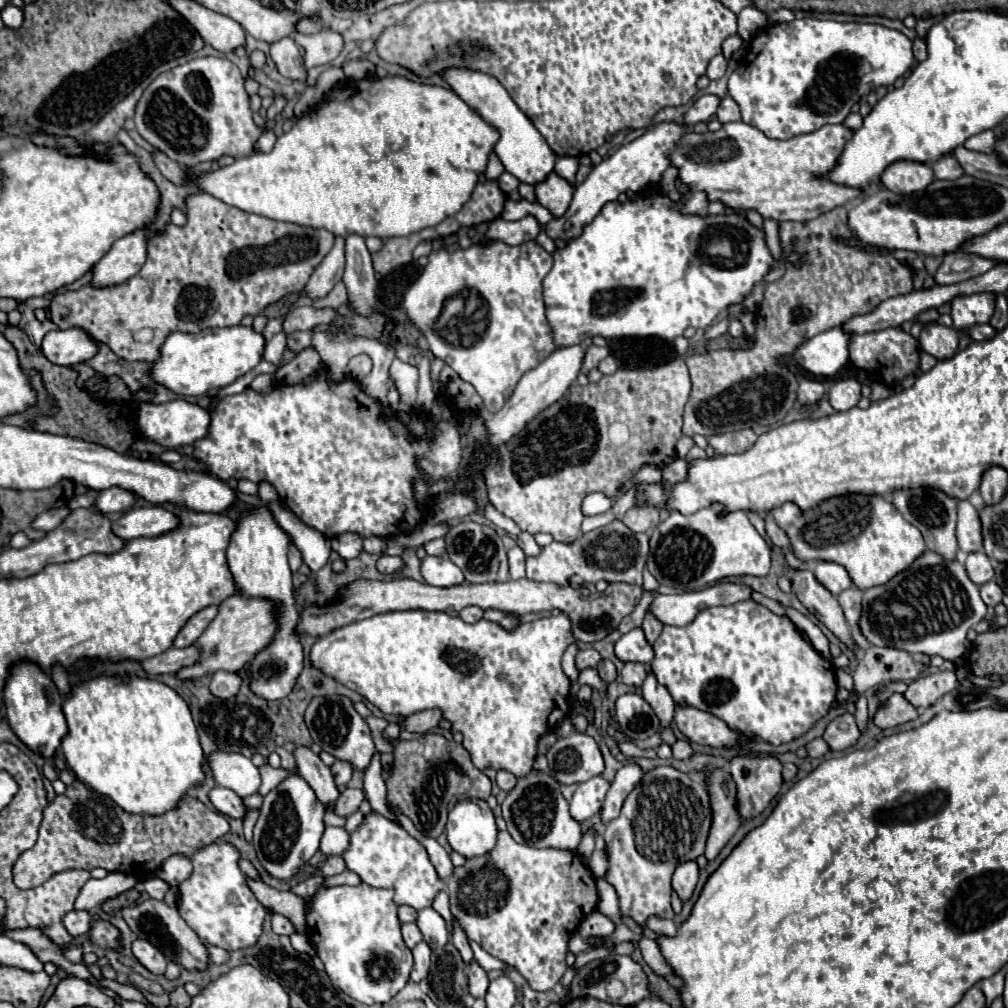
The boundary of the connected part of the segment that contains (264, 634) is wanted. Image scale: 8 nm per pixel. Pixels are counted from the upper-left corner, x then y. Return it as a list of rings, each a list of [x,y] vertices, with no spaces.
[[[235,594],[219,606],[219,614],[195,642],[195,646],[199,648],[199,660],[191,666],[181,668],[175,676],[179,680],[189,680],[189,678],[209,676],[217,670],[239,672],[261,648],[265,648],[265,644],[269,644],[275,630],[277,630],[277,626],[275,626],[271,602]]]

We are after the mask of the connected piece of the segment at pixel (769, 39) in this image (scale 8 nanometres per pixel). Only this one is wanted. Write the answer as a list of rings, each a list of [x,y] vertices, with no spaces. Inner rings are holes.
[[[801,18],[787,24],[771,24],[751,40],[747,56],[729,76],[729,96],[739,104],[745,124],[759,128],[767,138],[787,140],[797,134],[815,132],[825,124],[841,124],[849,114],[843,112],[843,106],[849,106],[859,98],[859,82],[891,86],[913,66],[913,42],[897,30],[879,24]]]

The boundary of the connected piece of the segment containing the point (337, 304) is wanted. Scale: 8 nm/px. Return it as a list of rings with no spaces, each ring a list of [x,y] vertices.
[[[337,282],[337,284],[333,286],[333,290],[331,290],[325,298],[313,300],[313,306],[317,306],[317,308],[333,308],[333,310],[339,310],[339,308],[343,308],[343,306],[347,304],[347,300],[349,300],[349,296],[347,296],[345,284],[343,284],[343,282]]]

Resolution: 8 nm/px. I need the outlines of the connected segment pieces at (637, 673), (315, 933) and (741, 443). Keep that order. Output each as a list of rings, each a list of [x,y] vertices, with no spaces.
[[[627,662],[621,670],[621,680],[629,686],[641,686],[645,676],[647,676],[645,664],[639,664],[639,662]]]
[[[363,882],[359,886],[335,886],[327,890],[319,888],[307,910],[309,942],[313,942],[317,956],[321,950],[321,962],[325,964],[325,972],[333,986],[365,1006],[385,1004],[395,998],[395,994],[409,982],[409,974],[415,964],[413,954],[401,936],[401,922],[397,916],[399,906],[395,904],[393,896],[395,892],[391,888],[373,888]]]
[[[747,428],[739,432],[711,436],[709,444],[715,448],[717,454],[737,454],[737,452],[745,452],[745,448],[751,448],[755,440],[757,440],[757,434]]]

